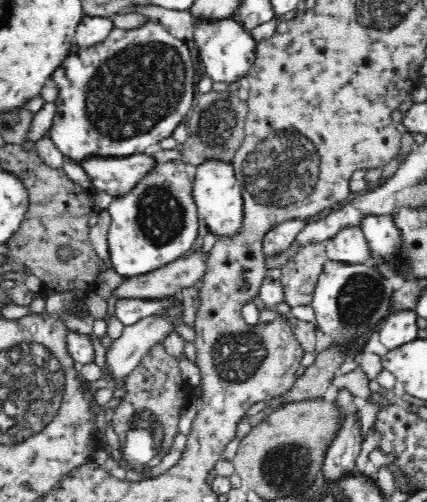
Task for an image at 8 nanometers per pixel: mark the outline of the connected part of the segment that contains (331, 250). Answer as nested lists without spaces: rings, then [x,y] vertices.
[[[349,227],[337,233],[325,243],[326,254],[331,261],[341,263],[369,264],[371,250],[359,227]]]

